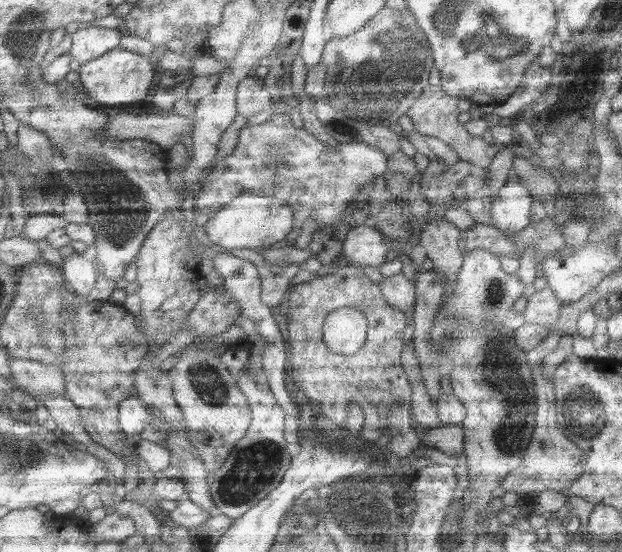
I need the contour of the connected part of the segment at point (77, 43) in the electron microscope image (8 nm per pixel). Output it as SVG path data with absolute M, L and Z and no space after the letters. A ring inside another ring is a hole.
M84 26L74 32L74 44L70 48L70 56L80 64L88 64L92 60L102 58L110 50L120 48L122 34L118 30L98 28L98 26Z

